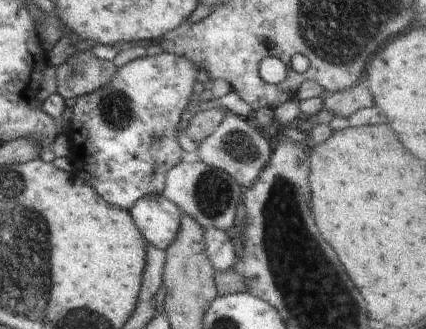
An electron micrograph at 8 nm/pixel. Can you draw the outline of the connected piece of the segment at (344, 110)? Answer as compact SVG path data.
M366 78L356 86L344 89L337 93L325 94L323 96L324 108L334 116L349 117L361 108L374 106L372 94L366 86Z

